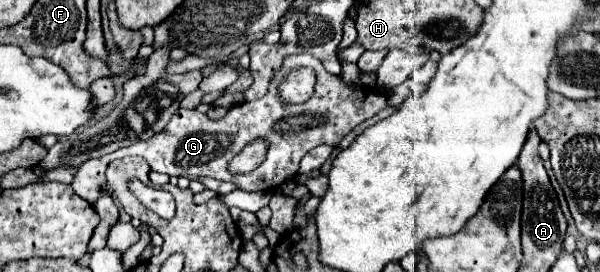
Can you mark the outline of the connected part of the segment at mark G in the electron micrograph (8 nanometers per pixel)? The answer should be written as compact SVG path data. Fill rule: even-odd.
M292 55L284 61L284 67L275 73L272 78L272 87L268 89L268 95L258 101L244 101L240 105L234 105L228 109L226 117L212 121L200 111L188 111L188 109L178 109L176 115L170 119L166 129L152 139L138 141L130 147L118 149L116 153L104 155L100 159L90 159L86 161L74 175L72 179L72 189L76 195L86 199L88 203L96 203L102 195L108 193L106 189L106 177L104 171L114 159L122 159L126 155L140 155L144 157L152 171L160 171L166 175L174 177L186 177L190 181L202 179L202 177L212 177L220 181L230 181L236 185L238 191L248 191L248 193L276 193L282 183L294 179L298 175L298 163L300 159L314 149L316 145L332 145L338 147L340 141L360 123L372 119L378 111L382 111L388 105L388 99L384 95L372 93L368 89L358 89L352 91L346 87L342 77L330 75L322 63L312 57L312 55ZM298 67L310 67L316 73L316 87L314 95L300 105L284 103L278 93L278 85L294 69ZM256 135L264 135L268 139L268 155L264 163L252 171L252 175L228 175L228 159L248 143L248 139L254 139Z

